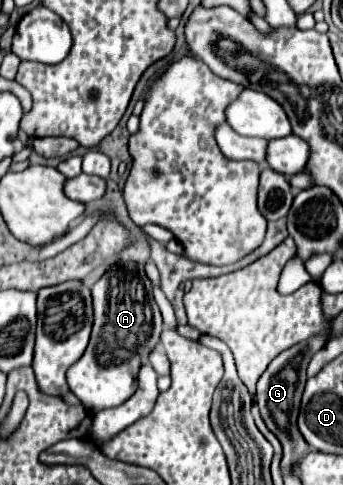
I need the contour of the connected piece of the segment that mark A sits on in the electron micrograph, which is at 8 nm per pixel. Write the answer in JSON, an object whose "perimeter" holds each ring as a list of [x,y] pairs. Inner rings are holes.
{"perimeter":[[[117,262],[91,288],[93,330],[85,354],[67,370],[69,390],[87,410],[105,410],[123,404],[137,388],[139,364],[159,344],[163,328],[151,282],[143,268],[131,262]]]}

